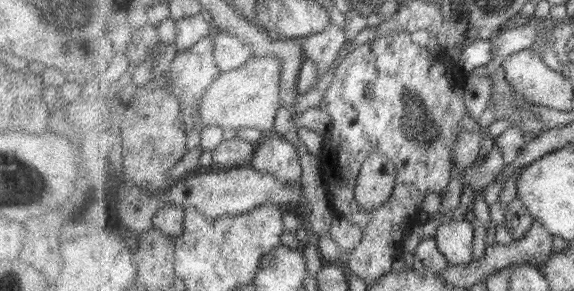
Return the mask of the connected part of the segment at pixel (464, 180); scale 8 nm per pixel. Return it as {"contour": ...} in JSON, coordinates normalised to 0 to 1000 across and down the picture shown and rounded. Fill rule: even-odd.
{"contour":[[[861,491],[854,522],[845,533],[840,560],[810,581],[803,601],[803,632],[808,643],[819,643],[824,656],[838,656],[854,629],[859,629],[862,608],[880,581],[885,560],[873,529],[869,495]]]}

